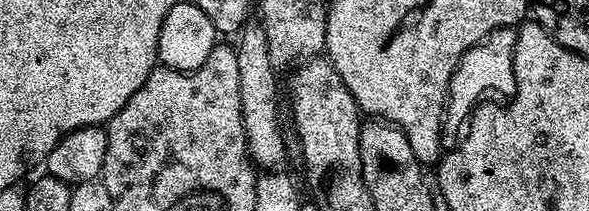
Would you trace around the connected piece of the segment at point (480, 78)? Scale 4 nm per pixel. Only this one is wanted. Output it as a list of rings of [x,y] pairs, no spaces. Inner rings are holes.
[[[514,27],[498,28],[475,44],[461,58],[453,78],[450,79],[450,90],[447,94],[447,105],[444,108],[441,144],[444,151],[451,151],[459,143],[464,126],[474,107],[482,101],[483,94],[491,91],[501,94],[503,98],[514,95],[516,74],[513,70],[517,30]]]

